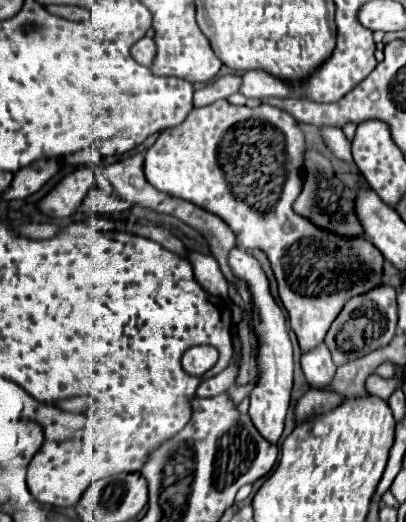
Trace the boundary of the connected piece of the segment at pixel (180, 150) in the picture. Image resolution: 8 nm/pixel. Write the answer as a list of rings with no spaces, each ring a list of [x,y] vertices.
[[[216,100],[214,104],[192,108],[182,124],[166,128],[158,136],[146,152],[144,174],[160,192],[184,198],[226,220],[234,234],[238,234],[238,244],[246,250],[260,248],[266,252],[278,280],[280,300],[288,310],[290,326],[298,336],[298,344],[302,350],[314,350],[324,342],[330,324],[336,320],[338,312],[342,312],[346,300],[366,294],[370,288],[384,286],[384,256],[364,236],[334,236],[334,232],[318,228],[312,220],[306,220],[292,210],[292,204],[302,190],[304,152],[304,136],[288,112],[270,104],[248,108],[230,104],[228,100]]]

